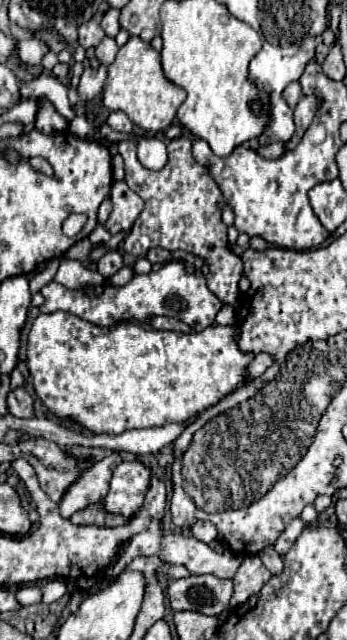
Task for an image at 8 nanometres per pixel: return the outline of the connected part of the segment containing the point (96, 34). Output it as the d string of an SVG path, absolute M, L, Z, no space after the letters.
M90 19L78 27L78 43L84 49L96 47L102 41L102 37L104 37L104 31L96 19Z

